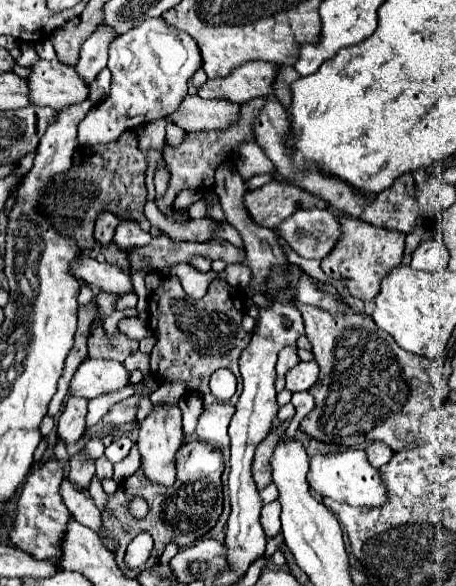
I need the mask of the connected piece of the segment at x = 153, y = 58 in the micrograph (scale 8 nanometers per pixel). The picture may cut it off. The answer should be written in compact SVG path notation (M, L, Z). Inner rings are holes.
M149 18L109 44L107 68L111 70L109 96L81 120L79 142L113 142L127 128L165 118L187 96L189 80L201 68L201 54L189 34L179 34L161 18Z

